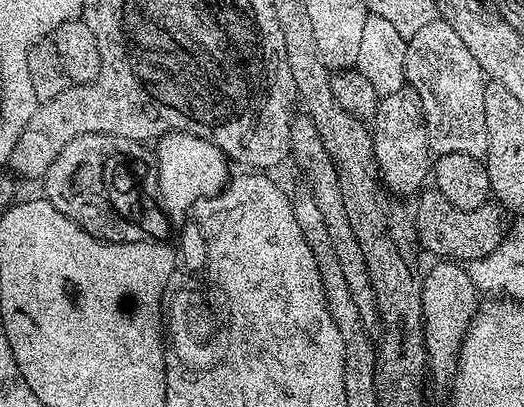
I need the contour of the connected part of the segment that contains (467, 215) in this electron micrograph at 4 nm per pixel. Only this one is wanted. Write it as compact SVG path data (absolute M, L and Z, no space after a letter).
M435 187L427 188L418 199L418 209L416 205L418 244L425 252L427 249L434 259L469 263L491 253L506 236L508 217L506 221L501 204L487 203L476 207L475 210L461 210L460 207L453 206Z

